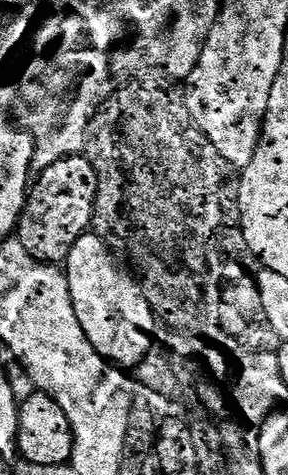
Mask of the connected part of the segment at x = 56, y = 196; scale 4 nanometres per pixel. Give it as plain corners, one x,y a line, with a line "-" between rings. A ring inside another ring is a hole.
85,156
65,158
41,171
29,187
16,231
18,242
24,244
28,256
47,264
65,263
76,240
91,229
97,191
96,172

